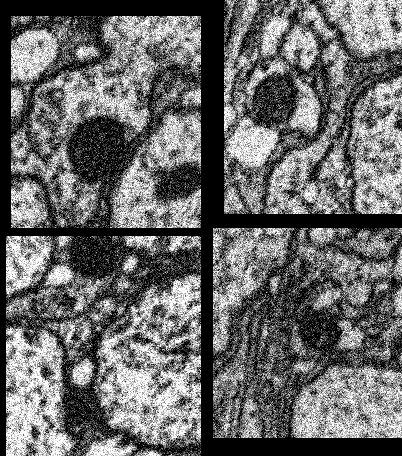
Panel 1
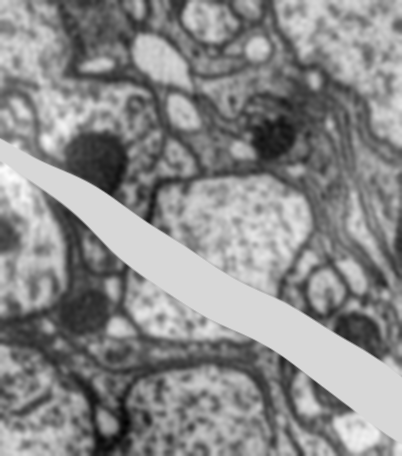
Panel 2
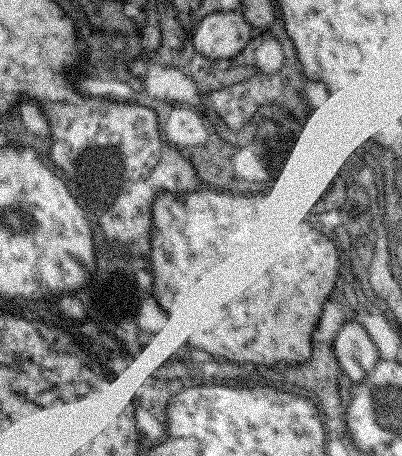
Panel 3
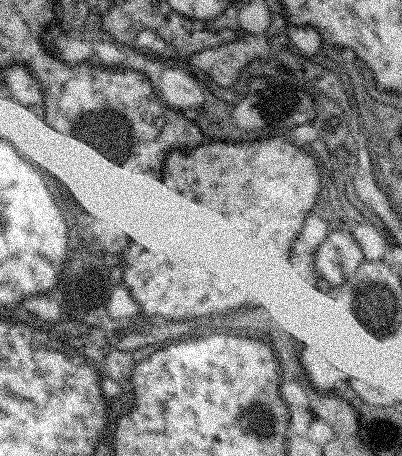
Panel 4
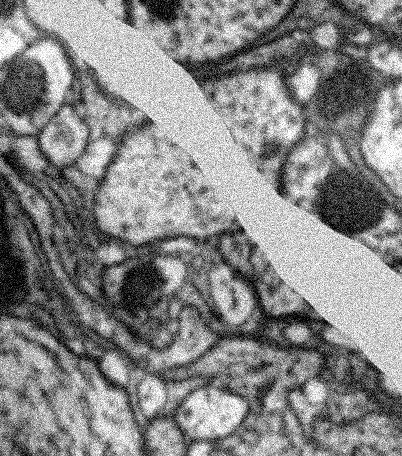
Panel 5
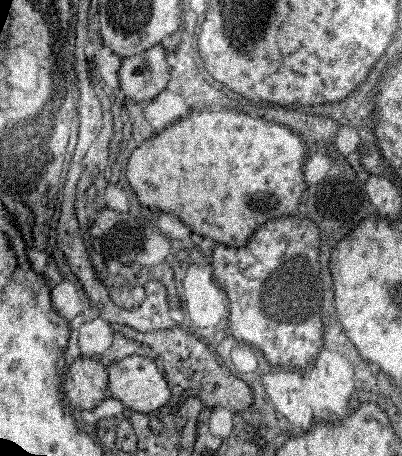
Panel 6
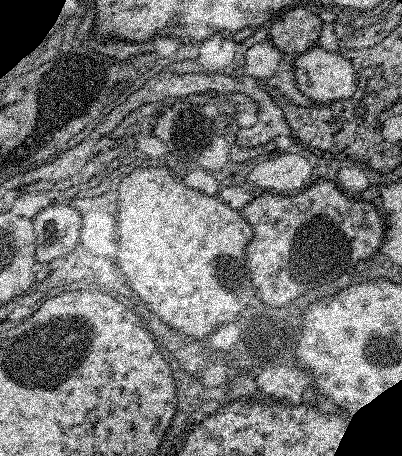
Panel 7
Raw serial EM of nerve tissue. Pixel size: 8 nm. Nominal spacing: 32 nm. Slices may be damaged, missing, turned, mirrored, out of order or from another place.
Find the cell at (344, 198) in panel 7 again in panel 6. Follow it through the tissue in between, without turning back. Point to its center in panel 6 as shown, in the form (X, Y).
(278, 310)

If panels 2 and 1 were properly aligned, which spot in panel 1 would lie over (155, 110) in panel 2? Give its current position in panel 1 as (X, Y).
(35, 104)

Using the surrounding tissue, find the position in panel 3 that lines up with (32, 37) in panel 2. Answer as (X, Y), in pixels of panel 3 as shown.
(45, 51)

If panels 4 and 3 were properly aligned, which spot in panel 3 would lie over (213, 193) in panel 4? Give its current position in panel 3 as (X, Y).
(210, 253)

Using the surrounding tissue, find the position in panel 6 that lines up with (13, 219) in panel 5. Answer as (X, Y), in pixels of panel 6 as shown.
(64, 116)

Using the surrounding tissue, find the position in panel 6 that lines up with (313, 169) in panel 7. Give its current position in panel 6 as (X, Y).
(216, 328)

